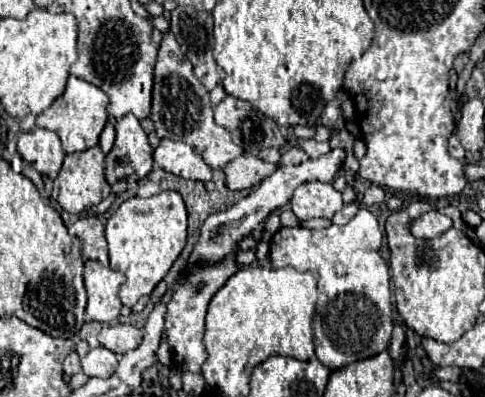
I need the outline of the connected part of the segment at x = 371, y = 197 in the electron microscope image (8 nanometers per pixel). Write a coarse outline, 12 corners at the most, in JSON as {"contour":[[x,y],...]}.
{"contour":[[369,186],[363,194],[363,206],[383,202],[385,190]]}

